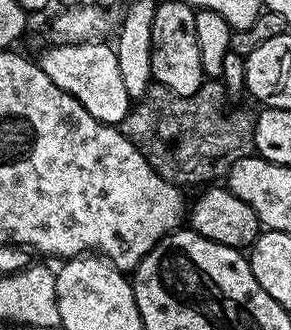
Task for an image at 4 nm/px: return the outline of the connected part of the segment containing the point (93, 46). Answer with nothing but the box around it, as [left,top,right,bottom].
[39,40,131,126]

